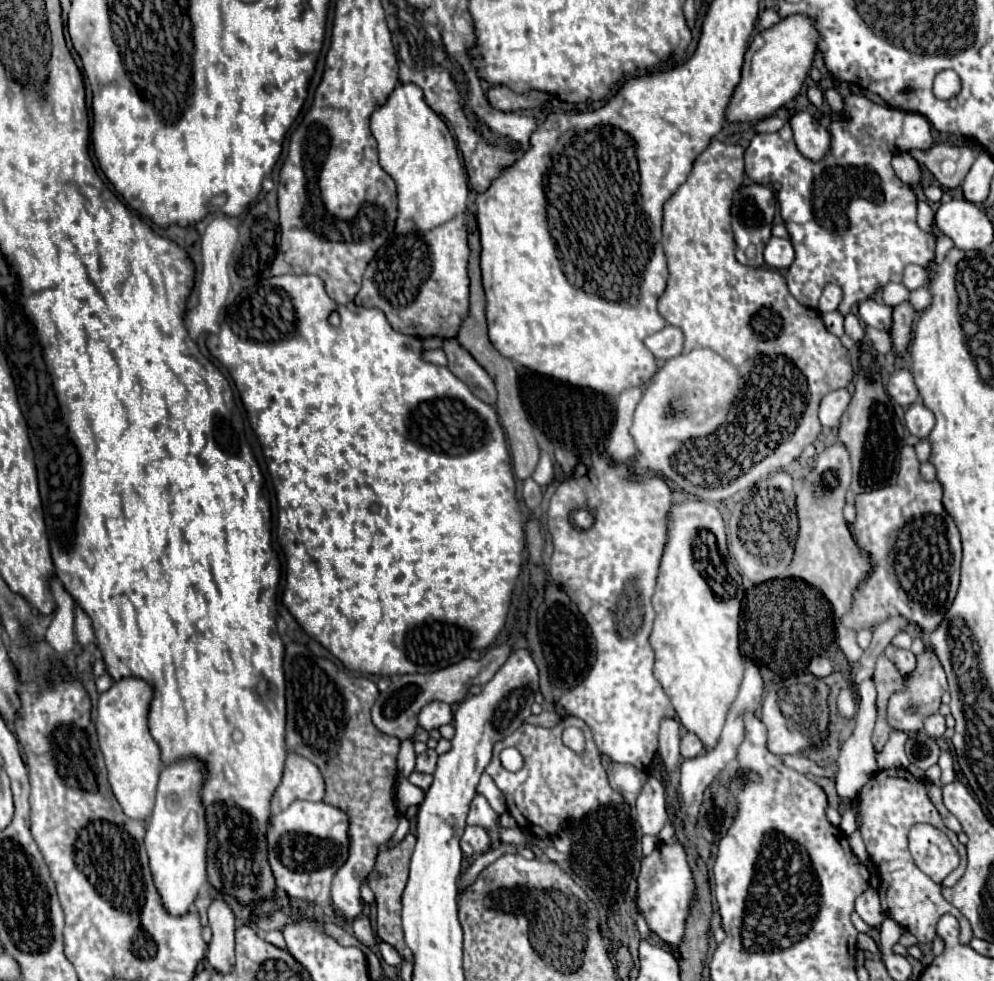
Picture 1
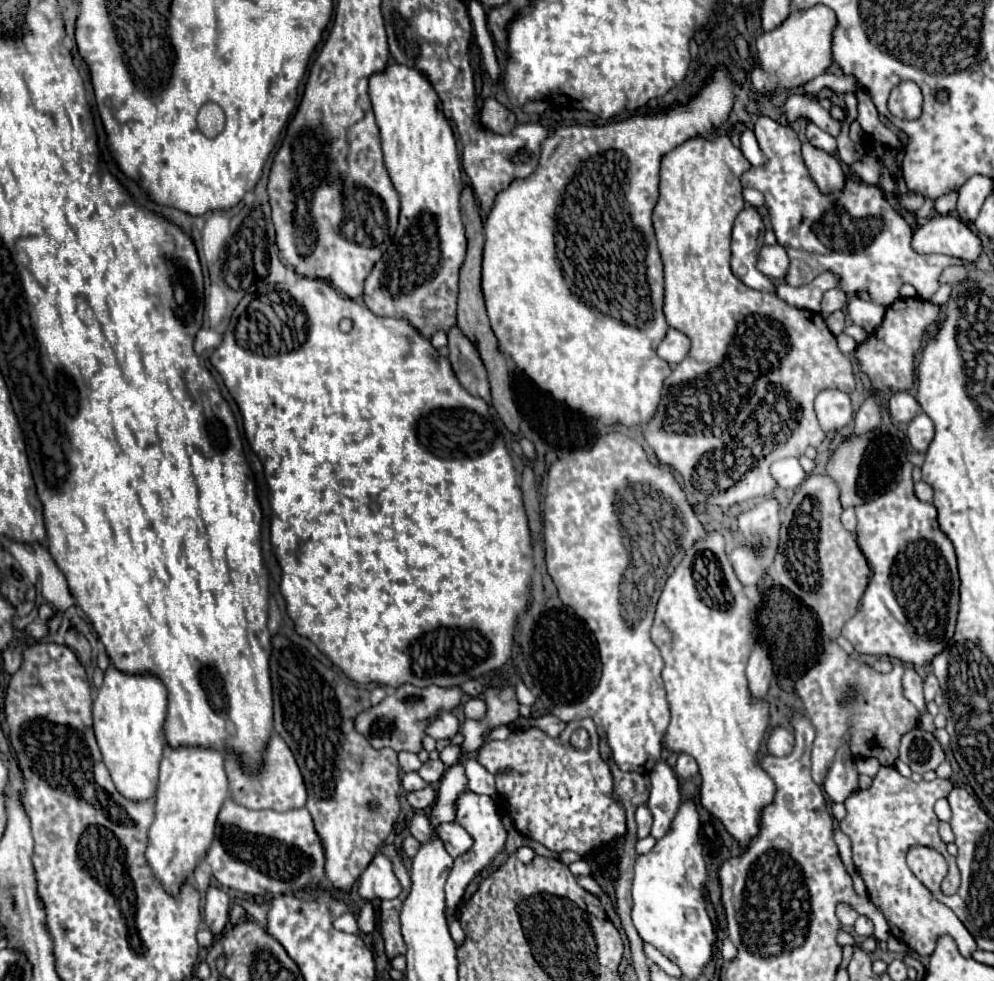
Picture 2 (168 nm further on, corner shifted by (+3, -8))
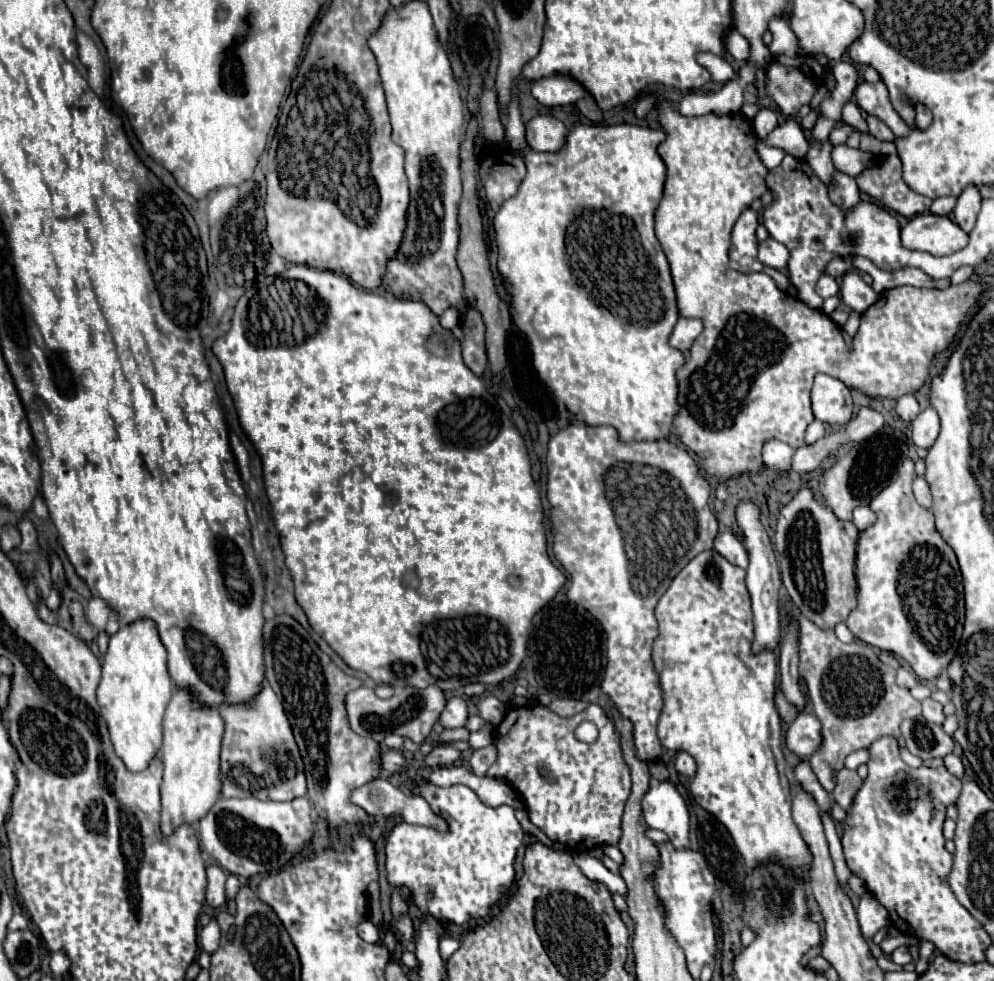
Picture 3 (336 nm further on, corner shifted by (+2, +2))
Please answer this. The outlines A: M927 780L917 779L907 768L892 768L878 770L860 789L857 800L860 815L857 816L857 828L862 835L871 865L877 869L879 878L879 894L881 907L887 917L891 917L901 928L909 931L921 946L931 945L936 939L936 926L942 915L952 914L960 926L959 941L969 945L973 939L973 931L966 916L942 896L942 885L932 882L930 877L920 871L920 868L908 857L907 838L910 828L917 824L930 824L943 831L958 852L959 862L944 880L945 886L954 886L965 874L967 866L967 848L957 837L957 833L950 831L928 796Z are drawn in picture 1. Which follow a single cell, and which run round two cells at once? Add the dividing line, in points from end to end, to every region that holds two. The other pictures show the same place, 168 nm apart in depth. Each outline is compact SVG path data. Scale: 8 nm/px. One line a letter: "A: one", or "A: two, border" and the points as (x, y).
A: one

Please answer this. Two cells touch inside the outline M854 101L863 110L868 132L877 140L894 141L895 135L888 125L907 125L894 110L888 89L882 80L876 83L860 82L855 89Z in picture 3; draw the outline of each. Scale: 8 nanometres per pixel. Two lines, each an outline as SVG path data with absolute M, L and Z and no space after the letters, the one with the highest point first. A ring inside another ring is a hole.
M865 80L860 82L855 89L854 101L864 115L876 116L886 125L907 125L894 110L888 89L882 80L876 83L868 83Z
M870 114L864 115L866 123L868 123L868 132L870 135L873 135L877 140L882 141L894 141L895 135L888 128L888 125L884 124L884 121L881 121L880 118L872 116Z

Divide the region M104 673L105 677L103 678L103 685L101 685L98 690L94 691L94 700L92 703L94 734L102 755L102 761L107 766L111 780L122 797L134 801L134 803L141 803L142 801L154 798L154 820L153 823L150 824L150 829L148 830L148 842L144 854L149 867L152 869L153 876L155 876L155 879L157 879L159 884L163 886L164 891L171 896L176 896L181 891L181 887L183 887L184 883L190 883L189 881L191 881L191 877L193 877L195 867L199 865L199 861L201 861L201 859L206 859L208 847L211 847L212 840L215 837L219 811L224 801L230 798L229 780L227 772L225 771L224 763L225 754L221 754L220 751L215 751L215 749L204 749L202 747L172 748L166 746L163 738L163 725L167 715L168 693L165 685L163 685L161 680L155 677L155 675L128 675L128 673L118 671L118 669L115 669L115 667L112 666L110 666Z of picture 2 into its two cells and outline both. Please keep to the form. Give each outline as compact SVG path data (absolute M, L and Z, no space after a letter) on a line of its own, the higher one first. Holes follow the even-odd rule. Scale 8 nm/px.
M110 666L103 685L94 691L94 734L117 791L125 799L141 803L156 797L164 748L163 725L167 715L167 689L155 675L128 675Z
M202 747L164 748L154 798L154 820L148 830L144 854L153 876L171 896L178 895L184 883L190 883L195 867L201 859L206 859L215 837L219 811L230 798L224 756L220 751Z

